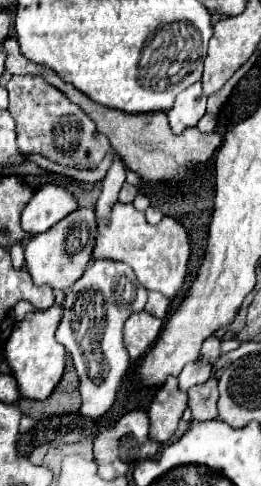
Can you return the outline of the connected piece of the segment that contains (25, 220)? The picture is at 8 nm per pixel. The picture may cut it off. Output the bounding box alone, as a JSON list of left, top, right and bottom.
[22,184,78,234]

